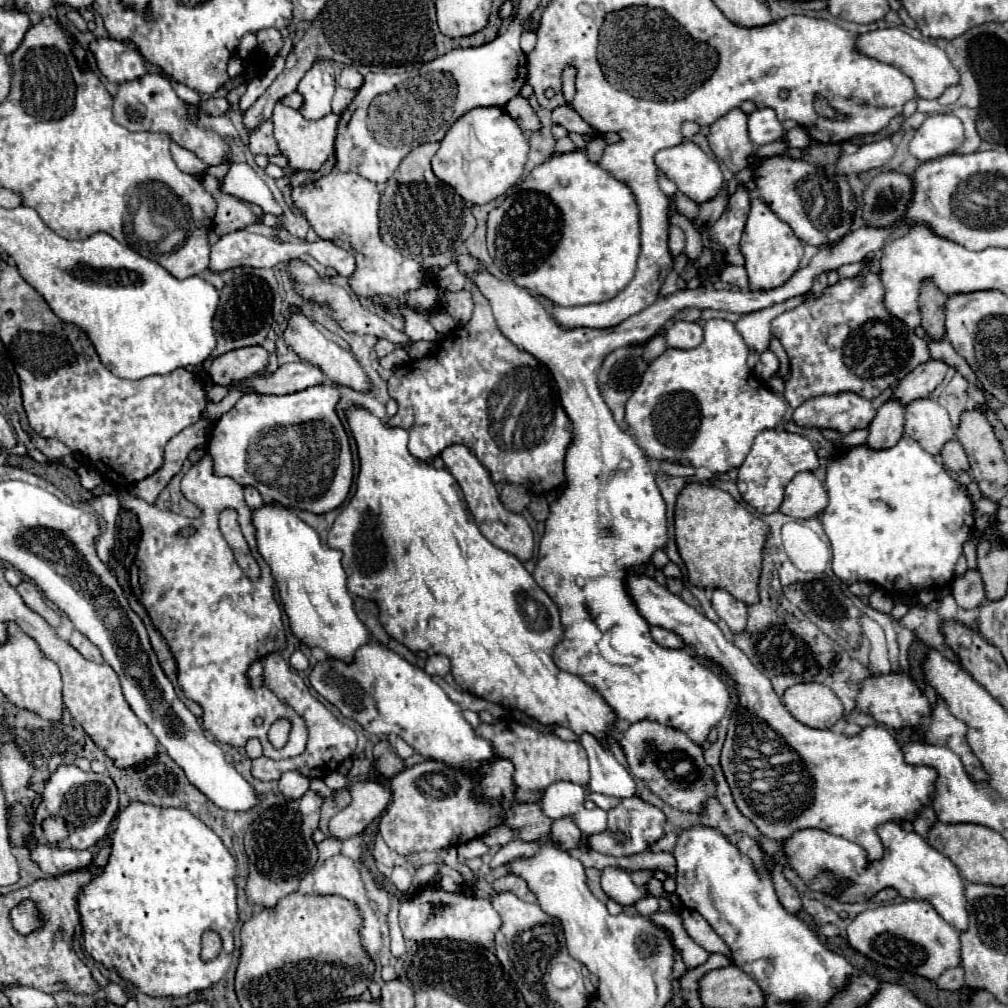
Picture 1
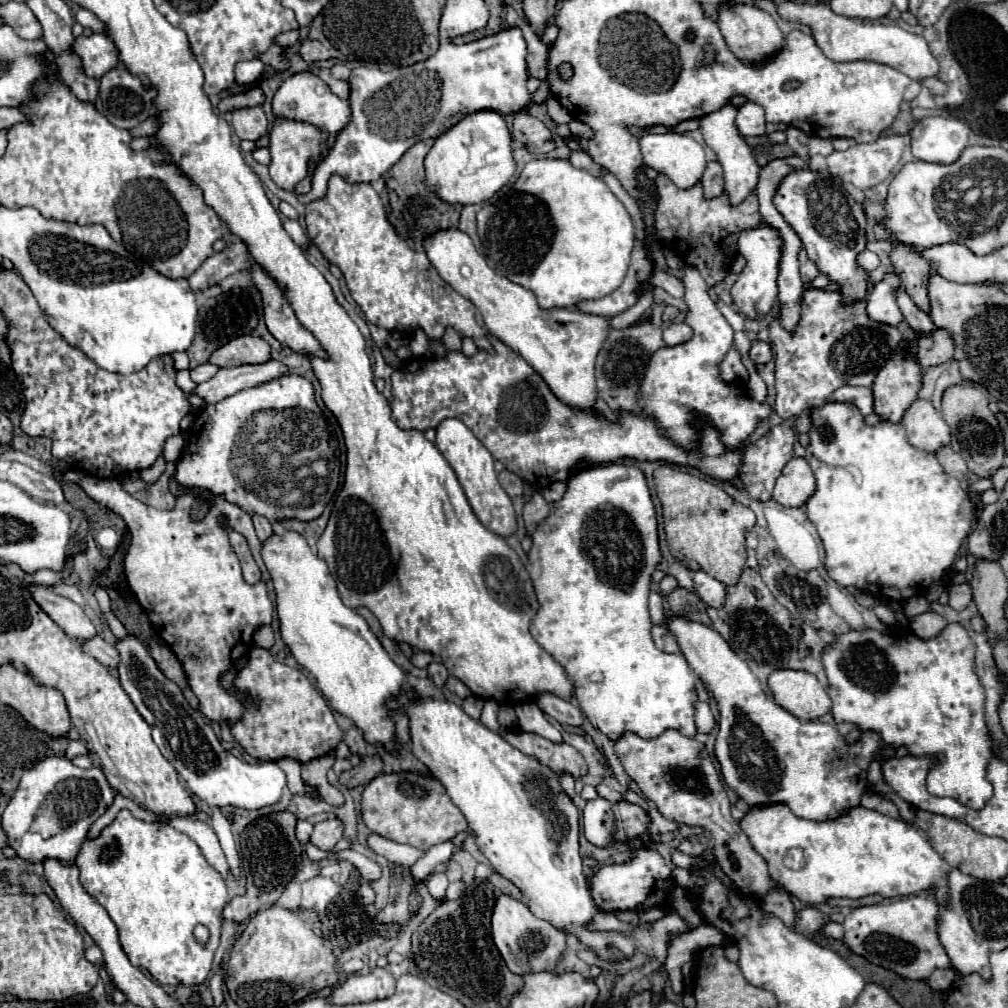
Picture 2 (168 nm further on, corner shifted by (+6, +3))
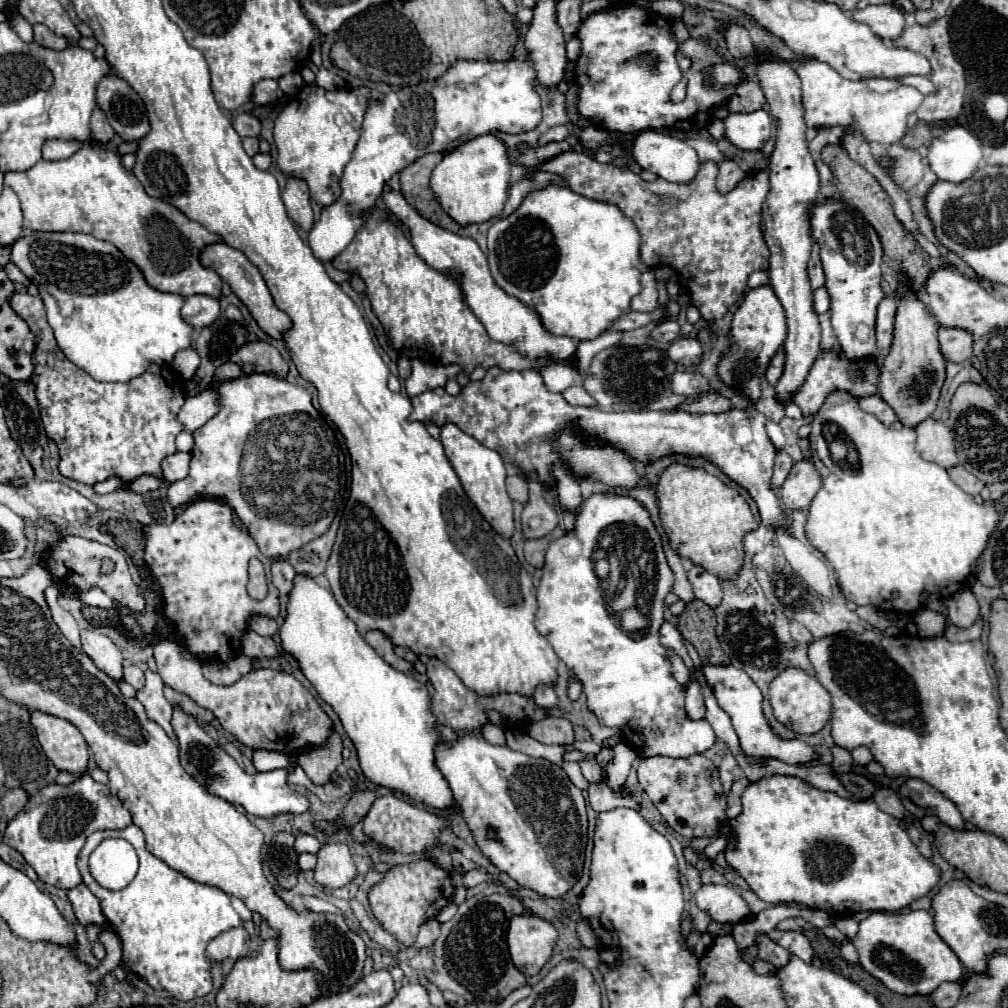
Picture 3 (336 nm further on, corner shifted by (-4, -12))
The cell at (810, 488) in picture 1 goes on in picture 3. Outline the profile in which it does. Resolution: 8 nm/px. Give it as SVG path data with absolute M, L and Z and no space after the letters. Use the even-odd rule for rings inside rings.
M810 461L794 463L790 475L780 489L780 503L790 511L806 511L818 493L822 481Z

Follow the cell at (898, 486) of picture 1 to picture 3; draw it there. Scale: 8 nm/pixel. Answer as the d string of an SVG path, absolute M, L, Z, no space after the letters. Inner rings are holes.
M834 391L824 407L812 419L810 447L816 469L822 475L822 487L808 509L808 539L832 563L840 591L856 605L874 605L884 611L914 613L922 603L922 593L952 597L982 555L992 535L998 513L994 505L978 505L972 495L960 491L948 477L948 471L936 463L920 459L916 453L916 433L910 427L894 431L882 425L874 415L860 411L858 401L842 391ZM842 441L848 457L834 457L832 443Z

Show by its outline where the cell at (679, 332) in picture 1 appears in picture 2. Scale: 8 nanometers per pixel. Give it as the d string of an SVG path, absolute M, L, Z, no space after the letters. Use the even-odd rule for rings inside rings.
M680 322L680 324L670 324L670 326L666 326L662 338L664 338L666 346L678 346L678 344L688 342L690 336L692 336L692 328L690 328L688 324Z

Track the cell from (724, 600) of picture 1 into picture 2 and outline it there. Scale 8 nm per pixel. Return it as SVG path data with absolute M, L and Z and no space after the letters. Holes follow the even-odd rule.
M694 570L692 572L694 588L698 596L708 604L708 606L722 606L724 604L724 584L712 576L708 576L704 570Z

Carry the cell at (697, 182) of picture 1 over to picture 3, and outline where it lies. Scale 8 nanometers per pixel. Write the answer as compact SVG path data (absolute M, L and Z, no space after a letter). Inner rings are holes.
M642 131L632 143L632 155L646 171L670 183L690 183L700 171L700 159L682 139L660 131Z

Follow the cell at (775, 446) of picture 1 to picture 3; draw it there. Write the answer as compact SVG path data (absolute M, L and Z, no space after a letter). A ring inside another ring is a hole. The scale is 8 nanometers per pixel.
M786 451L776 453L776 465L774 465L774 475L772 475L772 491L776 491L776 493L780 491L784 479L788 477L788 473L792 469L792 465L794 465L794 461Z

